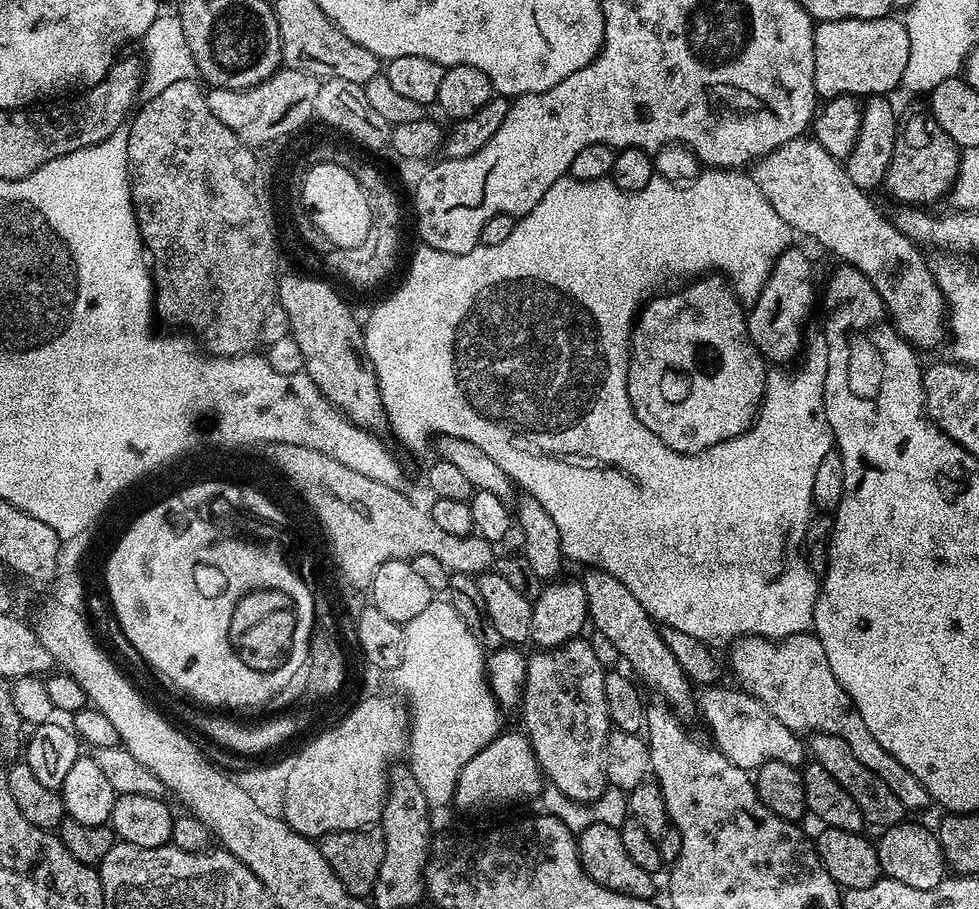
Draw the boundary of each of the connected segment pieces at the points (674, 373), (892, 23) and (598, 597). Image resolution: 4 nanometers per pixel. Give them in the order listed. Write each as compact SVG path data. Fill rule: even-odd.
M705 274L677 288L680 289L670 293L669 296L653 295L636 317L636 323L632 329L632 347L628 349L628 393L634 414L638 414L642 426L646 426L650 434L657 436L666 446L670 446L670 450L691 454L705 452L710 446L718 446L718 442L726 442L730 438L741 436L747 428L752 426L760 411L760 404L763 402L766 361L754 346L748 333L745 305L736 297L731 284L725 277L719 274Z
M890 15L869 20L822 20L815 29L814 86L817 97L883 97L901 87L906 62L910 62L910 38L903 19Z
M588 568L582 576L582 583L586 590L586 606L591 627L597 632L606 634L610 643L618 650L621 661L633 668L635 679L645 689L653 688L659 699L677 713L693 711L694 685L684 675L682 666L678 666L678 658L670 654L670 646L666 646L661 629L655 620L642 610L642 602L614 578L614 574L606 574L601 568Z

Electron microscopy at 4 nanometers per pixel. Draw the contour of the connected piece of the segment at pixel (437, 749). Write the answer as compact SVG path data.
M433 599L432 604L426 606L426 610L422 610L422 614L418 614L418 618L414 618L408 624L404 625L404 633L406 634L406 650L404 651L402 662L396 668L394 679L396 679L397 686L404 691L405 697L403 696L403 699L406 701L406 707L410 713L410 731L408 734L408 750L406 756L407 759L412 759L410 761L410 767L414 778L420 781L422 794L428 796L429 805L433 809L436 809L442 807L443 804L451 805L453 803L458 774L462 774L462 766L466 766L466 762L470 762L470 758L474 758L474 754L478 754L478 750L482 750L495 736L499 736L505 724L503 718L500 717L500 712L502 713L501 705L496 703L496 695L492 693L488 685L485 649L480 647L480 643L476 641L474 634L470 634L466 622L462 622L462 618L458 618L458 610L454 610L454 606L448 603L447 599Z

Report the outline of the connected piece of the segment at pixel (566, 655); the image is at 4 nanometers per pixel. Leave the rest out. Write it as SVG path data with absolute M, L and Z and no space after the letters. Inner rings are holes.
M577 638L566 642L561 648L545 648L533 653L533 656L527 657L528 673L524 683L524 699L518 705L518 712L524 715L523 731L532 743L541 773L547 778L551 787L580 804L592 804L604 793L606 787L604 751L608 733L613 731L612 719L608 717L604 689L606 669L598 662L588 638Z

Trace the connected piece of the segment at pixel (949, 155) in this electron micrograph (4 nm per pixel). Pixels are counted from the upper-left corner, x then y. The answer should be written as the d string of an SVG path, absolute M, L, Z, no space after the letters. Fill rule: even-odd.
M920 106L913 112L899 117L896 130L896 141L893 146L893 157L890 158L889 168L885 172L883 191L893 196L892 200L917 206L930 206L935 200L949 195L956 177L960 175L961 149L956 143L934 122L927 107Z

